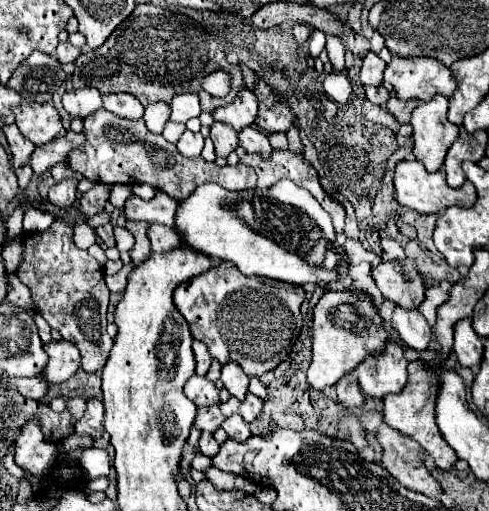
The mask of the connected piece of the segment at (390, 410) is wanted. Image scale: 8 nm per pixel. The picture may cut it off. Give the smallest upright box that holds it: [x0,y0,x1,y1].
[384,359,458,469]

